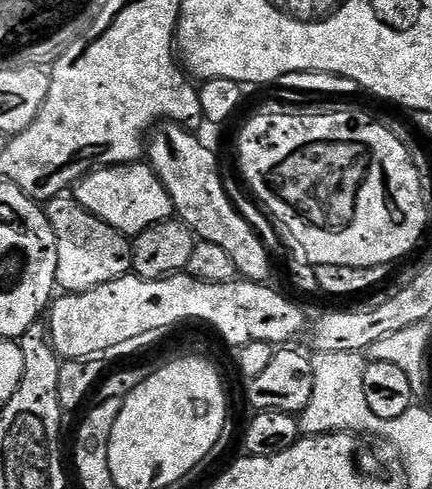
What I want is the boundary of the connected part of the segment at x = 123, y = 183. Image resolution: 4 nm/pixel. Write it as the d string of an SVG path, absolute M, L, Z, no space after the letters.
M148 164L107 166L94 170L77 181L71 194L79 205L87 208L87 212L99 216L99 220L111 224L111 228L130 236L139 235L160 222L168 222L175 214L167 188L163 188L157 173Z

